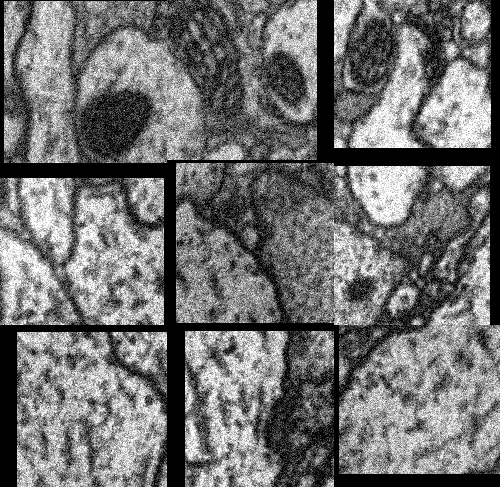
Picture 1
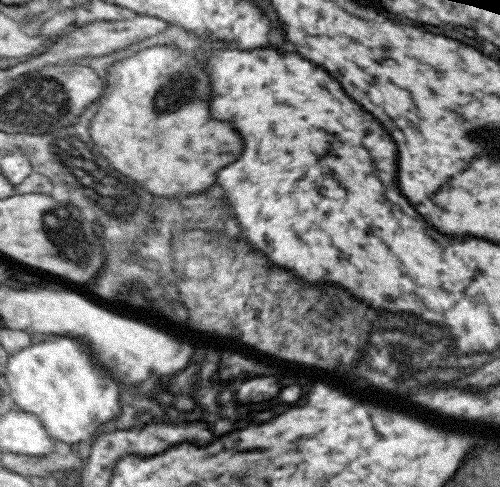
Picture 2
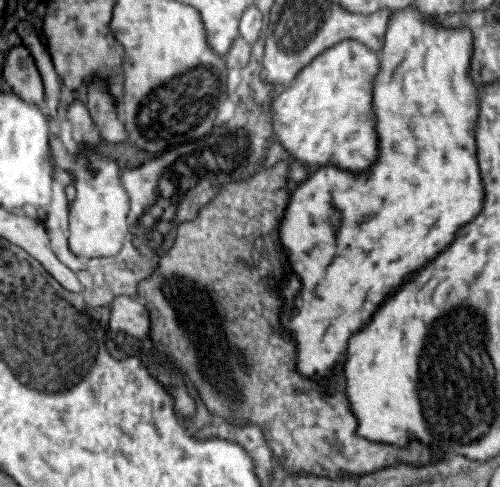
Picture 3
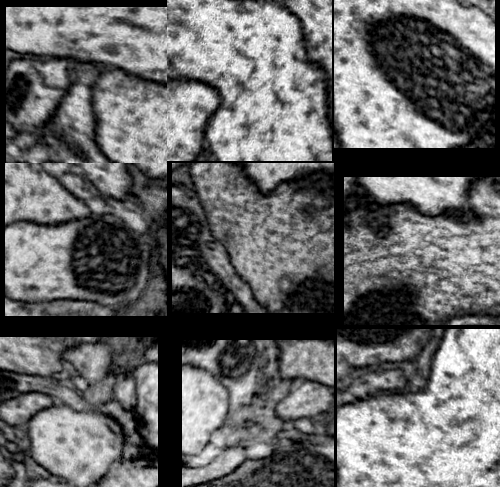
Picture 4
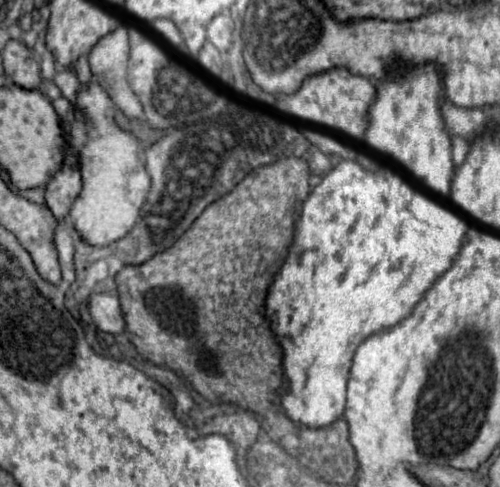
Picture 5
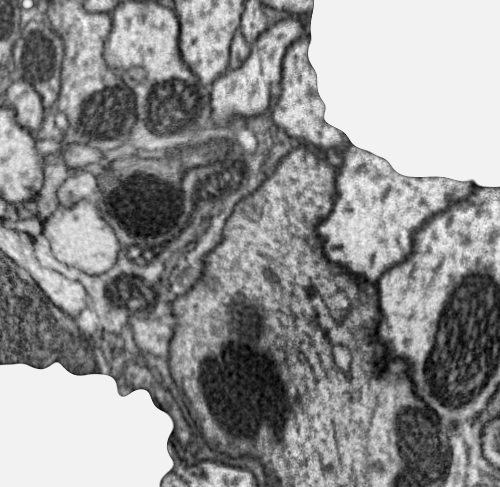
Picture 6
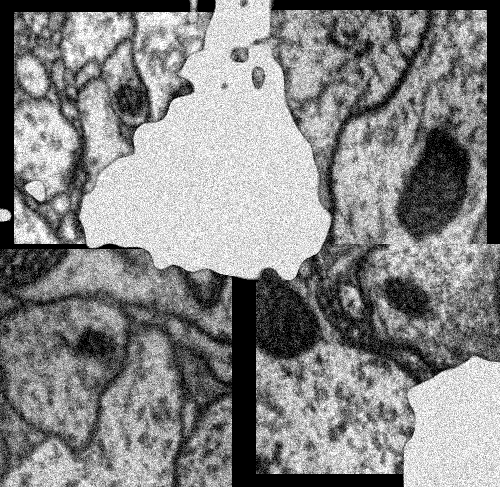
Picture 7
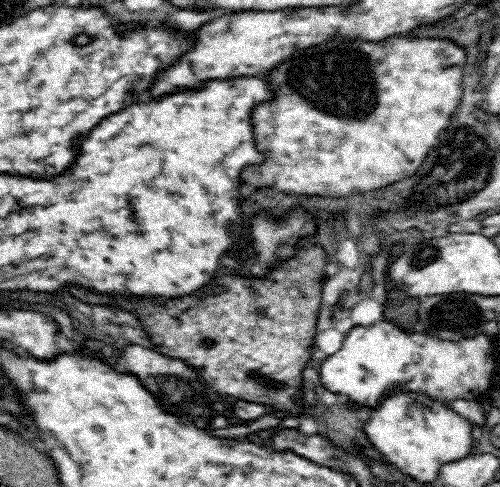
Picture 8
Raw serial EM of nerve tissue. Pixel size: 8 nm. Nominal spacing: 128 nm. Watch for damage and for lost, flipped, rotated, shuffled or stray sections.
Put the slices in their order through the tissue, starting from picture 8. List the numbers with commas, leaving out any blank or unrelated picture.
8, 1, 2, 7, 5, 3, 4, 6

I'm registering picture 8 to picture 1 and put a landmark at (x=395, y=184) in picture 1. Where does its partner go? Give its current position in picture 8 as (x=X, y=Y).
(x=353, y=379)

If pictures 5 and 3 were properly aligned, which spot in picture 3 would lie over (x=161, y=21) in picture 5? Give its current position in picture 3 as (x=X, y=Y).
(x=190, y=5)

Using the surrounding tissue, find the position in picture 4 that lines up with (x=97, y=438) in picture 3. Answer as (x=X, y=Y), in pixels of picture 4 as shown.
(x=387, y=474)

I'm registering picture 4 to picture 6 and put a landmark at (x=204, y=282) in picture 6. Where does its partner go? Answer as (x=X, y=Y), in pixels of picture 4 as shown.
(x=286, y=289)

